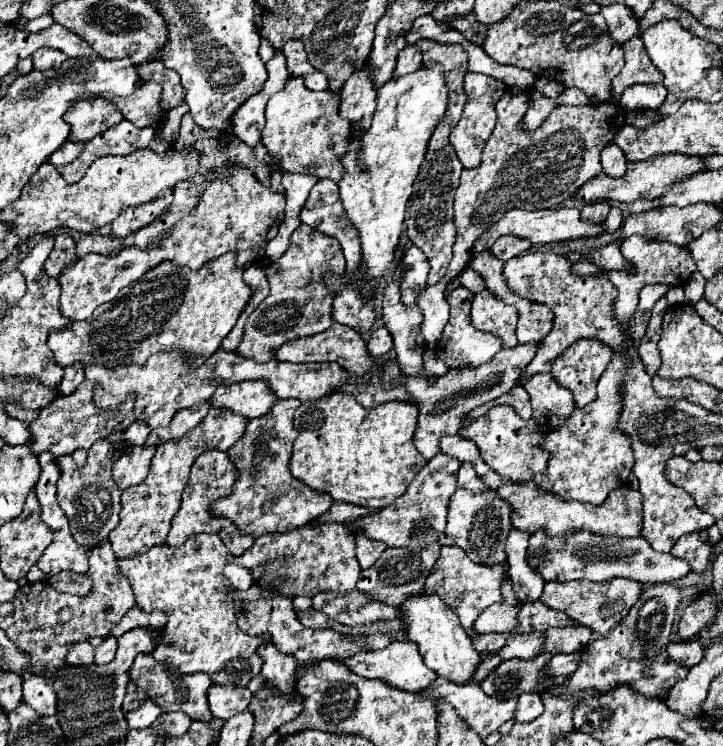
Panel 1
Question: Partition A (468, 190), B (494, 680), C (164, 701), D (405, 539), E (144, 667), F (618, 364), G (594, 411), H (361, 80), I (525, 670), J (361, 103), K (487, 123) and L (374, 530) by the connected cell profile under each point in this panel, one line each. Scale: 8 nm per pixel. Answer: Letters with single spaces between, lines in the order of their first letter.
A
B I
C E
D L
F G
H J
K

